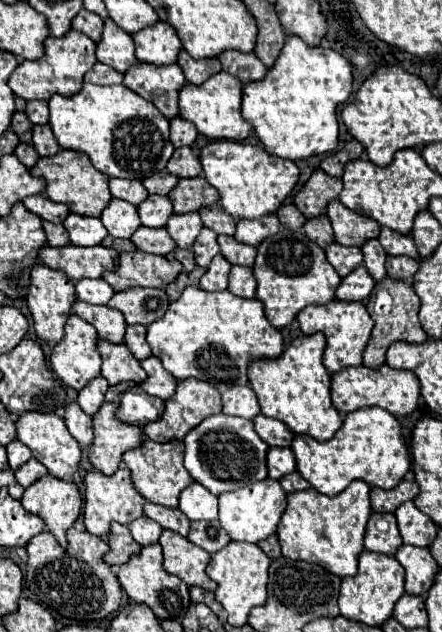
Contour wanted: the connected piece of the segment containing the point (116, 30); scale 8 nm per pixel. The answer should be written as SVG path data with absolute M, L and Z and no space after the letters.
M105 18L101 40L97 42L95 56L99 62L113 66L119 72L125 72L131 64L137 62L133 40L125 30L121 30L111 18Z

